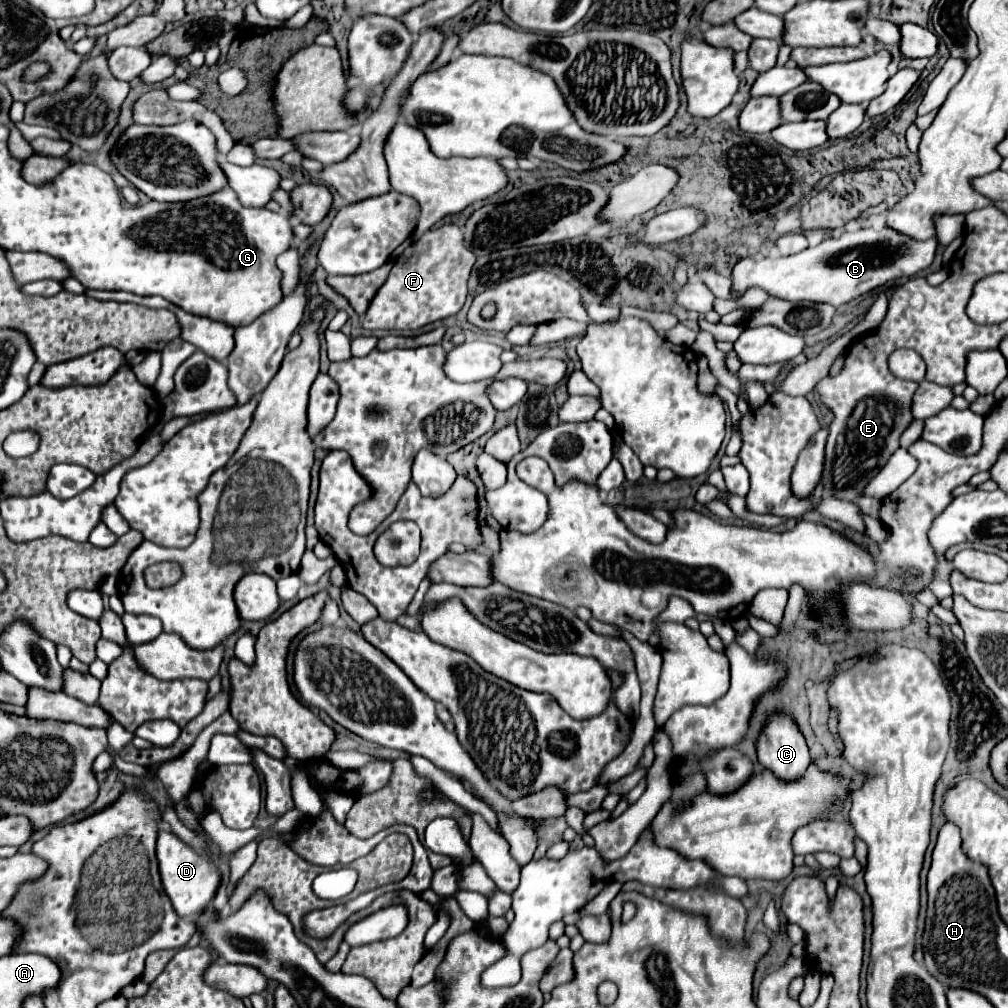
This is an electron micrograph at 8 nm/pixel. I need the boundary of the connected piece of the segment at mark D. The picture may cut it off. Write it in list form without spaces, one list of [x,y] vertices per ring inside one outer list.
[[[165,829],[159,831],[157,837],[157,859],[159,859],[159,873],[161,873],[165,893],[169,895],[177,915],[181,917],[201,915],[211,905],[221,885],[221,873],[217,869],[217,863],[207,853],[197,851],[195,847],[183,843],[175,833]]]

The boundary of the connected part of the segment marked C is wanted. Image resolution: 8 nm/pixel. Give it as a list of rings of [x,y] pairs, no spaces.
[[[773,713],[757,739],[759,763],[779,779],[799,779],[811,763],[805,737],[789,713]]]

